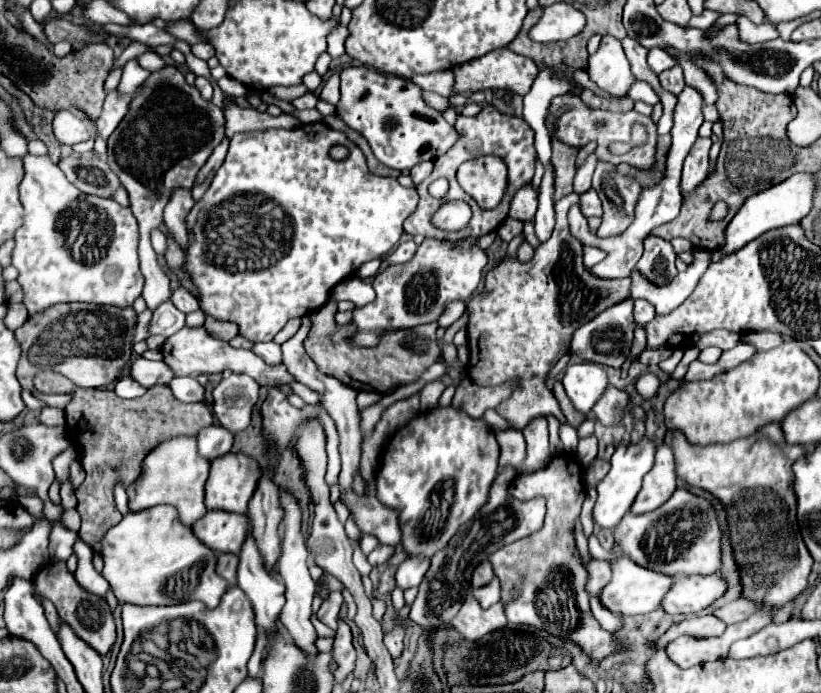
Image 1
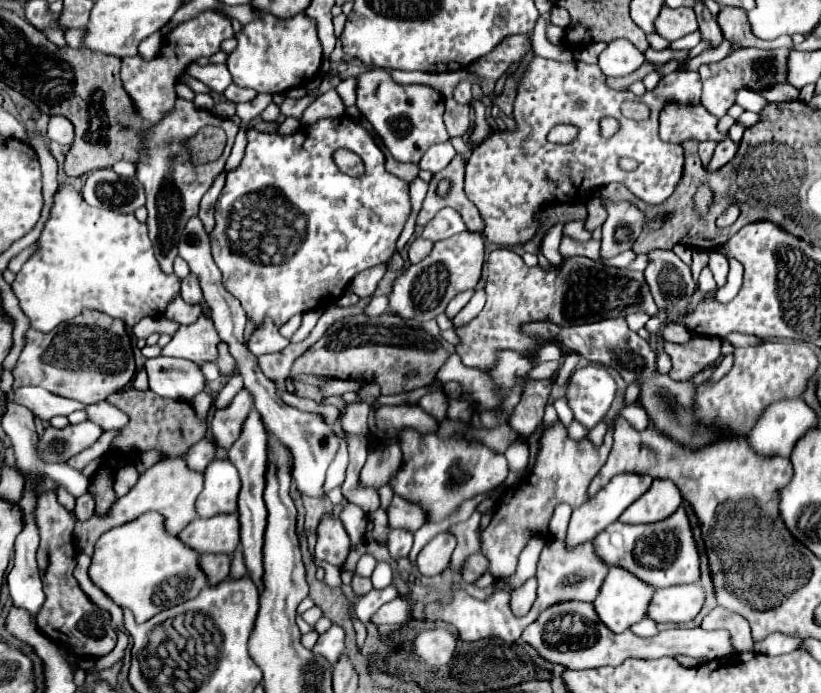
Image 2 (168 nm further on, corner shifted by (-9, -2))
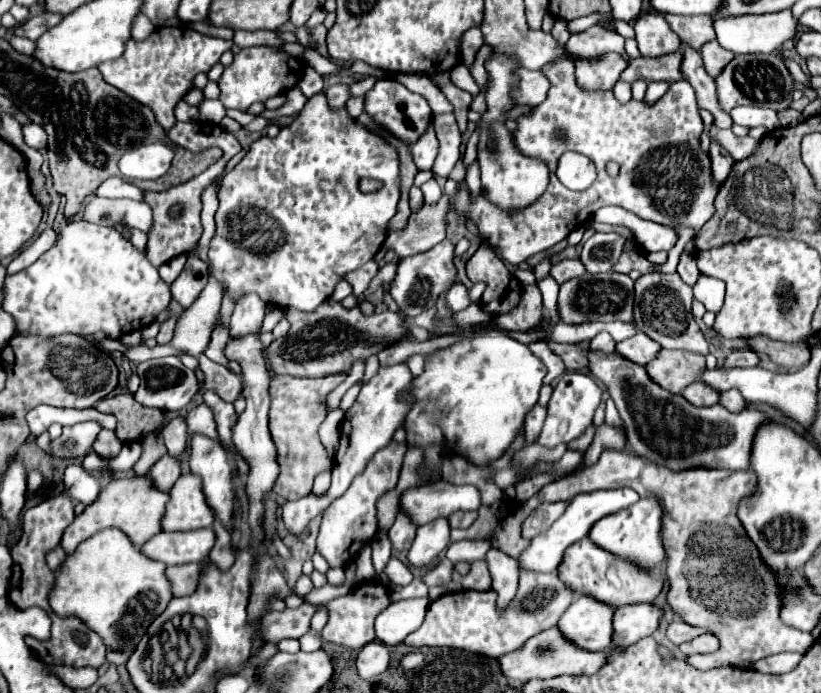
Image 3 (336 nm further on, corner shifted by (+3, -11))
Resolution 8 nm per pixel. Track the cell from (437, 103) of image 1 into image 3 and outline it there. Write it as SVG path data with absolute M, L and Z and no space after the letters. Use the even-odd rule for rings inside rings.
M452 113L436 115L434 117L434 127L436 127L436 133L438 133L440 151L438 151L436 163L432 167L432 173L436 177L448 179L452 167L460 159L460 145L462 145L460 131L458 131L458 125L456 125L456 119L454 119Z

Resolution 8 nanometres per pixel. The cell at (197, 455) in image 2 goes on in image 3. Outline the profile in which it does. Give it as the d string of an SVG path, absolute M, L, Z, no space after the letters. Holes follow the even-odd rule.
M170 455L160 457L148 471L148 479L154 481L154 487L158 487L160 491L168 491L178 477L180 477L178 461Z

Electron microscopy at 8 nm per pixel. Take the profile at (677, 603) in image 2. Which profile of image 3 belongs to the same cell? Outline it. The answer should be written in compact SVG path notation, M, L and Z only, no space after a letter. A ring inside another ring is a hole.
M652 603L624 605L614 611L614 635L612 643L616 647L630 647L642 637L648 637L656 631L662 609Z

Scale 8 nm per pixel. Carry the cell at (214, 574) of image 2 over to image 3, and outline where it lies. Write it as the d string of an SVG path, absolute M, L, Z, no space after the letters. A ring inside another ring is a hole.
M200 563L198 565L178 565L168 567L166 577L172 581L172 595L182 597L190 595L190 591L196 591L198 579L200 579Z

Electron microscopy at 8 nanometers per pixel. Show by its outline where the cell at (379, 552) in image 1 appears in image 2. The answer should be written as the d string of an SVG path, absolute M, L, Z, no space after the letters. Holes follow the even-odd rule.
M390 530L388 536L388 552L392 560L406 558L412 548L412 534L408 530Z

